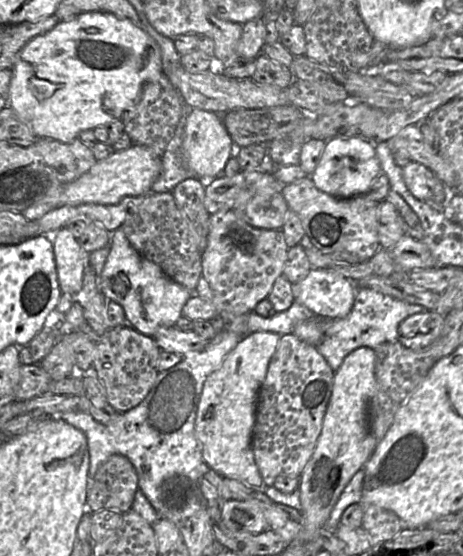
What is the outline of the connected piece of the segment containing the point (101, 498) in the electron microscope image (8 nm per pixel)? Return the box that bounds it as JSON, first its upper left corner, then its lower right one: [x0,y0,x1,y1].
[86,454,138,512]

